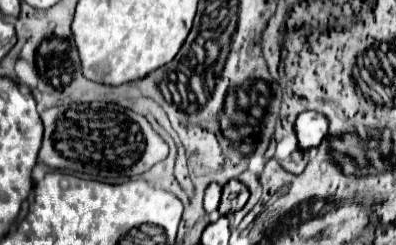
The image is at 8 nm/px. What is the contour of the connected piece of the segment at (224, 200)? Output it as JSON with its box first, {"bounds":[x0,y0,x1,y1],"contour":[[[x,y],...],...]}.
{"bounds":[219,180,249,216],"contour":[[[229,180],[223,186],[223,196],[221,196],[221,204],[219,204],[219,214],[227,216],[231,212],[235,212],[237,208],[243,208],[245,202],[249,200],[249,190],[239,182],[239,180]]]}

